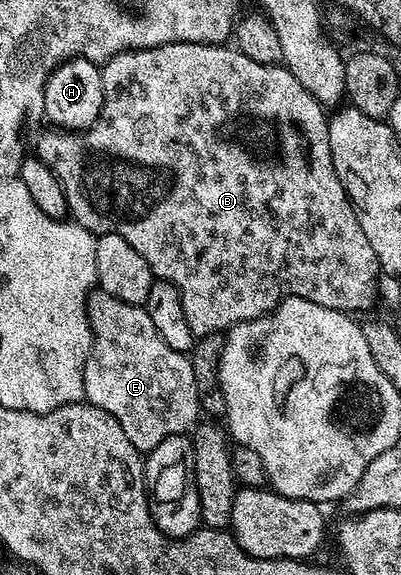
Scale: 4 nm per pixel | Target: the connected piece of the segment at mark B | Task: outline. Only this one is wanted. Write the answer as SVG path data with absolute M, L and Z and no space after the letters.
M167 42L154 48L145 50L127 50L118 56L114 56L108 62L103 63L100 71L102 76L102 88L104 89L104 103L102 112L94 124L85 130L62 130L59 128L47 128L36 138L36 154L42 161L48 165L48 170L54 177L60 181L60 190L64 193L64 202L68 205L71 221L77 222L82 228L86 228L91 234L97 236L101 234L117 234L150 264L153 275L161 282L172 282L174 288L182 296L182 312L186 312L186 324L190 324L190 332L197 339L202 339L207 334L220 334L237 326L240 322L254 320L273 310L282 300L287 298L301 298L302 300L314 300L314 304L322 304L322 308L331 310L342 310L345 312L357 312L356 310L368 310L376 302L376 285L382 279L382 271L378 264L378 256L374 256L374 248L370 248L370 240L366 240L366 232L362 232L362 224L358 224L356 209L352 206L352 201L348 198L348 193L342 188L342 180L338 180L338 172L334 172L334 160L330 156L330 140L328 139L328 118L326 117L325 107L320 102L298 84L296 77L288 71L287 66L283 64L268 65L250 60L249 56L244 56L242 51L233 48L228 44L213 44L210 42Z

